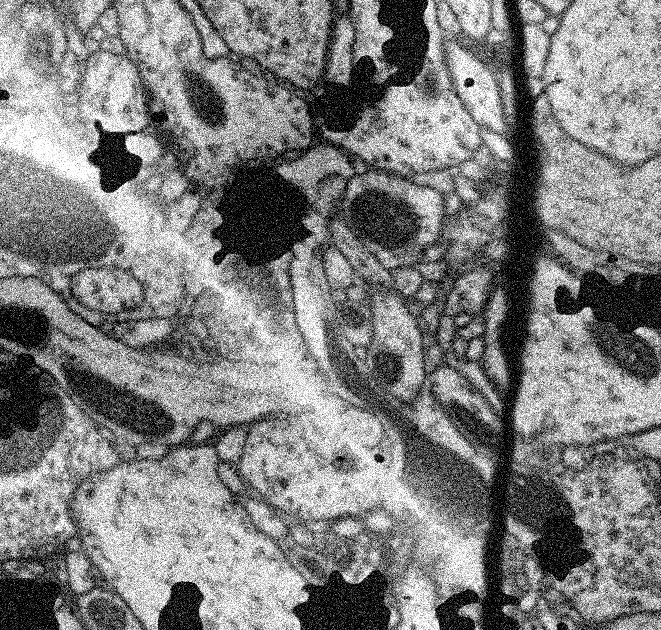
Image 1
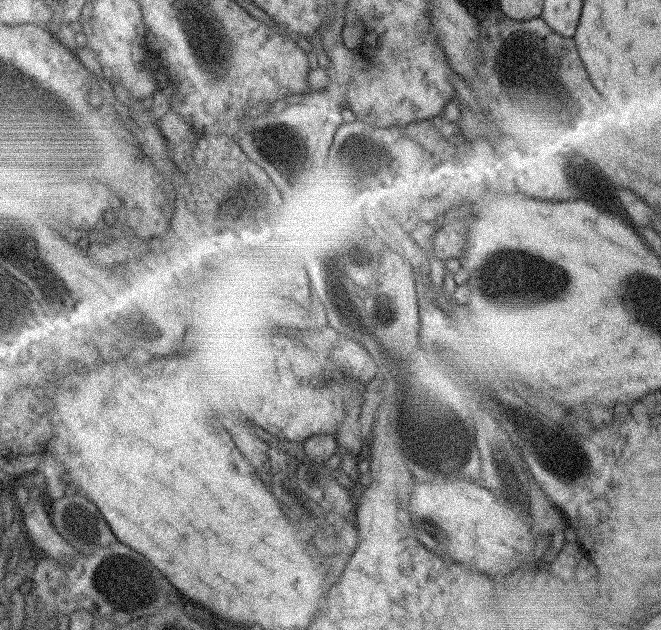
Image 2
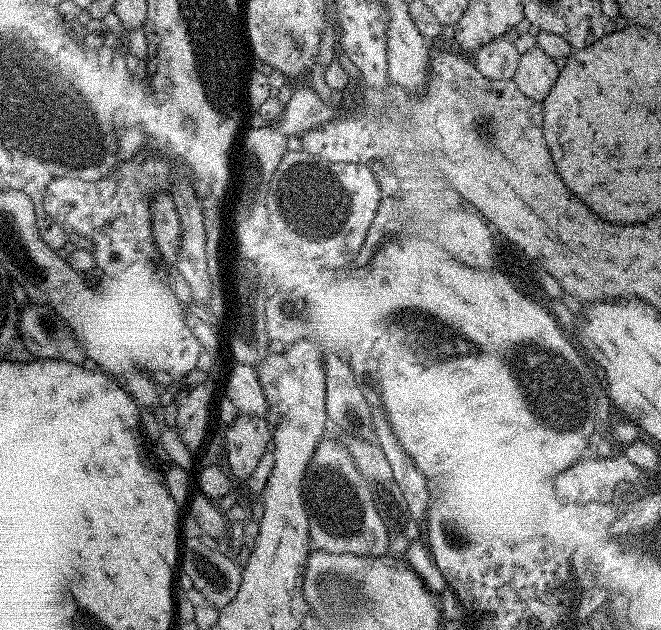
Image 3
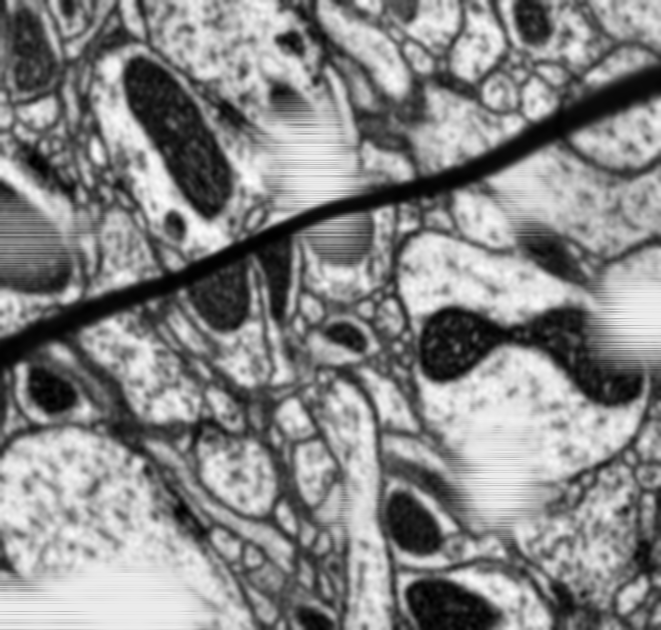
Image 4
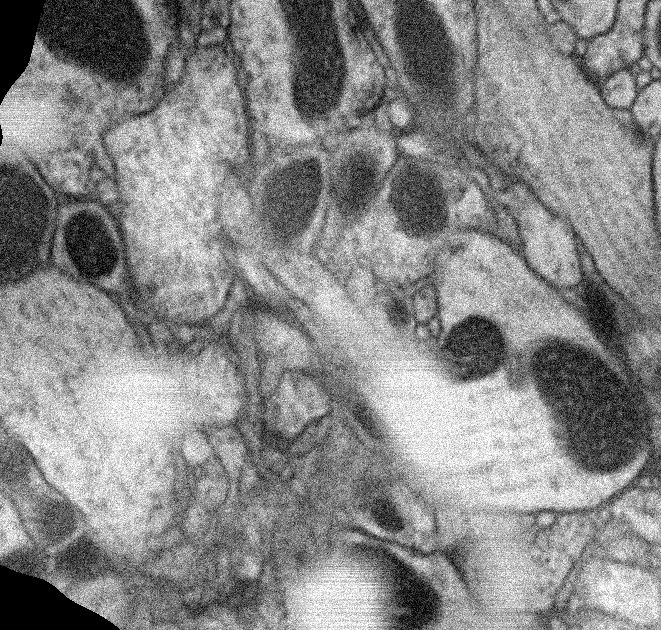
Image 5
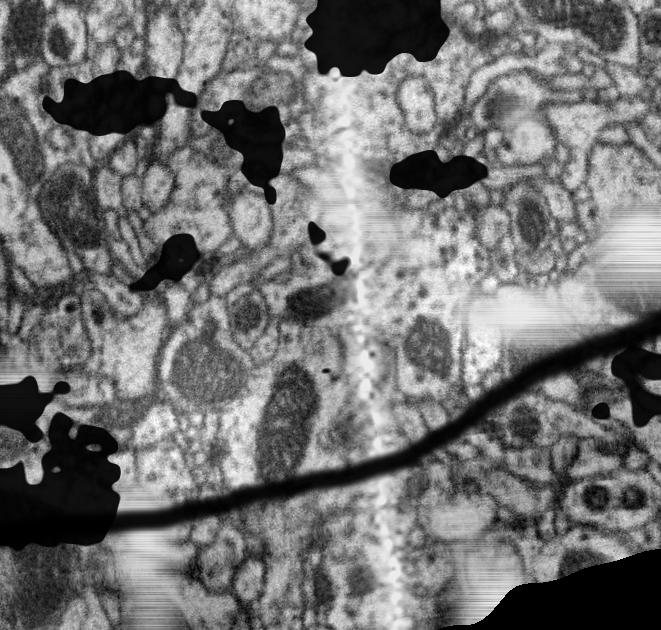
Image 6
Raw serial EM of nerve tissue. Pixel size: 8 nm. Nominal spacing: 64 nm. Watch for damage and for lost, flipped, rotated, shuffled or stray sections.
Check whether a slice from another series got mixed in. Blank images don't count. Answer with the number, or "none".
6

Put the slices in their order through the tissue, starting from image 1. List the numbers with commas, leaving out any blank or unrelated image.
1, 2, 3, 4, 5

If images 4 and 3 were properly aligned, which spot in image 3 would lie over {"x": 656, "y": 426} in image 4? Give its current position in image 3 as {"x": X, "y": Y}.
{"x": 588, "y": 464}

